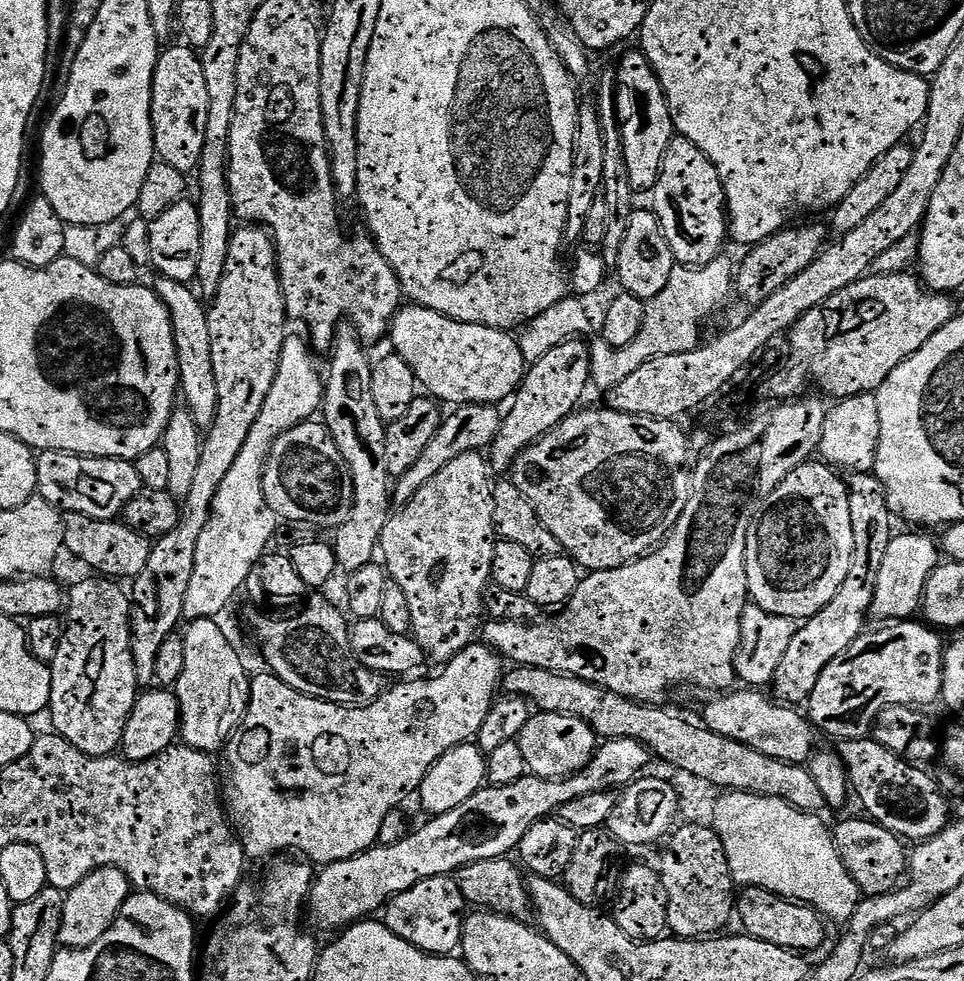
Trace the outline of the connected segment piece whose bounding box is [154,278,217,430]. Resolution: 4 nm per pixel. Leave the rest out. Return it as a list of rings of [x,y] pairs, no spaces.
[[[163,278],[159,279],[158,282],[154,286],[154,291],[163,304],[167,306],[174,326],[182,400],[183,403],[185,400],[185,407],[197,427],[201,430],[207,430],[214,422],[212,415],[217,408],[213,358],[210,354],[212,343],[210,342],[207,311],[191,287]]]

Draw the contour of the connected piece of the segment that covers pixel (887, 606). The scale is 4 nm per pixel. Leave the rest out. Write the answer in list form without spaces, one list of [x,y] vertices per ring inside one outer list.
[[[908,532],[905,536],[896,536],[883,545],[874,568],[872,578],[871,615],[876,615],[880,622],[907,620],[917,607],[917,596],[929,573],[933,572],[938,563],[938,550],[928,536],[919,536],[916,532]]]

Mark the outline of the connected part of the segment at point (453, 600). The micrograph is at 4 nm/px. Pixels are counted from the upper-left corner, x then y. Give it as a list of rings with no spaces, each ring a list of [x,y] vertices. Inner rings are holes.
[[[467,452],[442,466],[438,474],[406,501],[401,512],[393,511],[389,515],[380,532],[378,552],[381,557],[384,555],[382,564],[391,583],[400,587],[405,595],[411,635],[421,653],[440,664],[454,659],[456,653],[473,643],[475,636],[477,639],[482,628],[480,615],[484,612],[484,596],[486,600],[492,579],[492,546],[497,539],[492,519],[494,480],[488,477],[489,461],[482,457],[480,452]]]

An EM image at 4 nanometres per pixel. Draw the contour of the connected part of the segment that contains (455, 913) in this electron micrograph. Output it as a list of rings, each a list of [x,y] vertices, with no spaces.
[[[431,876],[388,901],[382,912],[382,923],[418,950],[432,956],[450,956],[459,949],[460,936],[464,933],[464,908],[464,895],[452,876]]]

